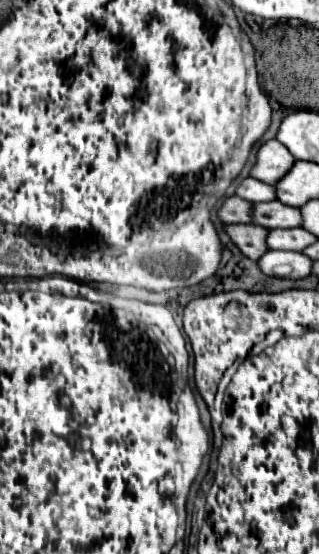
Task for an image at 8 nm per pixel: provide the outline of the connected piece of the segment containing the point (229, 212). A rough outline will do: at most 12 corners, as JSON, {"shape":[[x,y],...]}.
{"shape":[[228,197],[220,209],[224,223],[252,223],[252,203]]}

